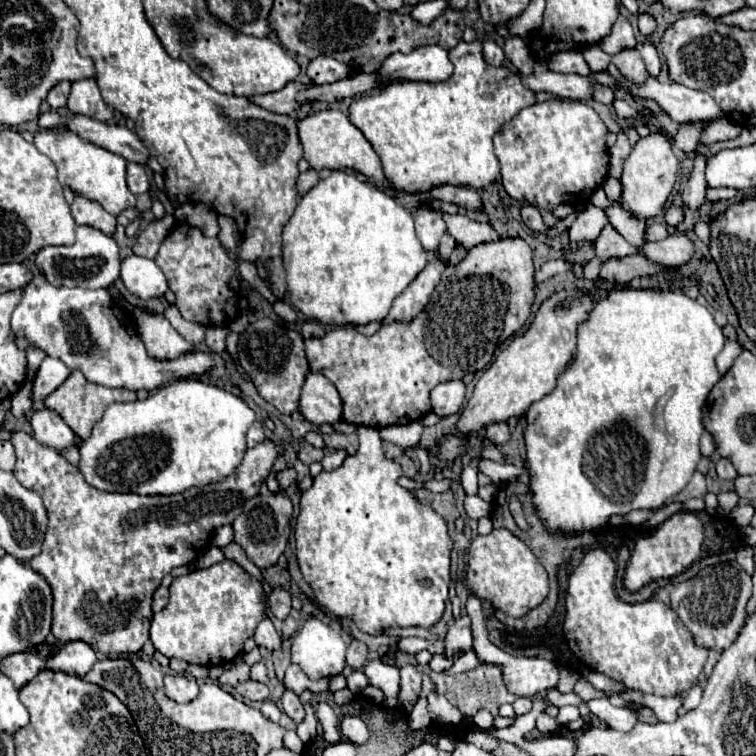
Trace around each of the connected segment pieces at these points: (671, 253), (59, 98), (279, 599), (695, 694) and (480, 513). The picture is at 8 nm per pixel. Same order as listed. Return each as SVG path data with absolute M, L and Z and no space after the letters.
M681 234L667 236L659 242L645 242L639 248L639 256L645 256L649 262L659 266L677 268L685 264L693 254L693 242Z
M63 80L61 84L57 84L57 88L53 88L53 92L49 92L49 104L53 108L61 108L67 104L67 98L69 98L69 92L71 92L71 82L69 80Z
M275 586L267 596L267 606L279 620L285 620L291 612L291 592L283 586Z
M697 684L697 686L693 686L687 694L685 694L685 698L683 698L683 708L689 712L689 710L695 710L697 706L699 706L699 702L701 702L701 694L703 694L703 690L701 690L701 686Z
M467 496L465 498L465 510L467 510L467 516L475 518L475 520L491 514L491 506L485 500L481 500L479 496Z

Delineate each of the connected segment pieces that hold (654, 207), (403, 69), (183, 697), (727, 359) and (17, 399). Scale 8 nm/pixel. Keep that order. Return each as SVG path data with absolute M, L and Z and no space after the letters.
M661 132L641 138L623 164L623 176L621 176L623 192L621 192L619 204L627 212L631 212L631 216L637 220L649 220L649 218L657 216L663 210L663 206L675 186L677 168L679 168L679 160L673 154L673 146Z
M441 46L417 48L417 52L389 56L381 66L381 76L401 76L411 82L445 82L453 74L449 54Z
M167 674L165 692L175 702L191 702L199 694L199 686L191 674Z
M727 340L727 344L725 344L725 348L723 348L723 352L717 356L717 370L719 370L719 374L723 376L731 366L733 366L733 362L737 360L737 356L743 352L743 348L741 348L741 344L737 342L737 340Z
M25 382L13 396L11 396L11 412L17 416L17 418L21 418L21 416L25 416L29 410L31 410L31 406L33 406L33 384L31 382Z

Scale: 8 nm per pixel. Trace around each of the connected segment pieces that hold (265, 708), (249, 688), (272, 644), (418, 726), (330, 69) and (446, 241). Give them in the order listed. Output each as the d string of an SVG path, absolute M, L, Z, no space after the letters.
M265 700L265 702L263 702L261 714L263 714L267 720L271 720L271 722L279 722L279 718L281 718L281 710L279 710L279 708L275 706L275 702L271 702L271 700Z
M247 680L247 682L237 684L235 690L237 690L243 698L249 698L249 700L253 700L253 702L255 702L255 700L265 700L267 694L269 694L269 690L267 690L265 684L253 682L253 680Z
M263 618L263 622L257 626L257 632L253 638L259 646L267 646L267 648L275 648L275 650L283 648L283 638L277 634L277 630L269 618Z
M419 698L415 708L409 714L409 726L413 730L423 730L423 728L429 726L429 722L431 722L431 718L429 718L429 712L427 712L427 698Z
M319 56L317 60L311 60L311 64L307 66L307 74L315 84L331 84L347 78L351 74L351 68L335 58Z
M447 232L447 234L441 238L441 244L439 244L437 254L439 254L439 256L443 256L443 258L449 258L449 256L451 256L451 252L453 252L453 248L455 248L455 238Z

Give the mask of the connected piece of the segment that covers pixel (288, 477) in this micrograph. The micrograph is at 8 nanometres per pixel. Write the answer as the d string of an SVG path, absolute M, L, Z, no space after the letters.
M287 468L283 472L277 472L277 480L279 480L279 486L281 488L287 488L293 482L297 482L297 470L295 468Z

